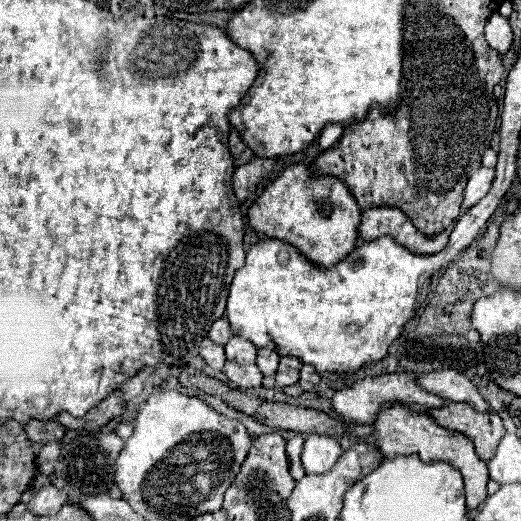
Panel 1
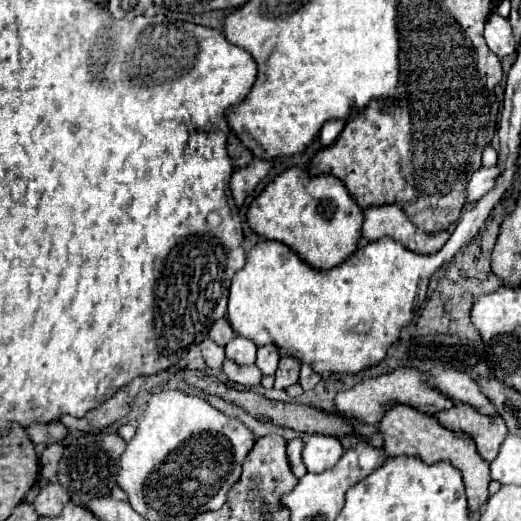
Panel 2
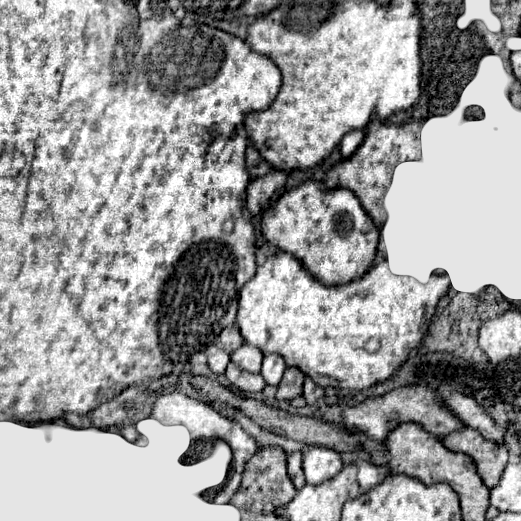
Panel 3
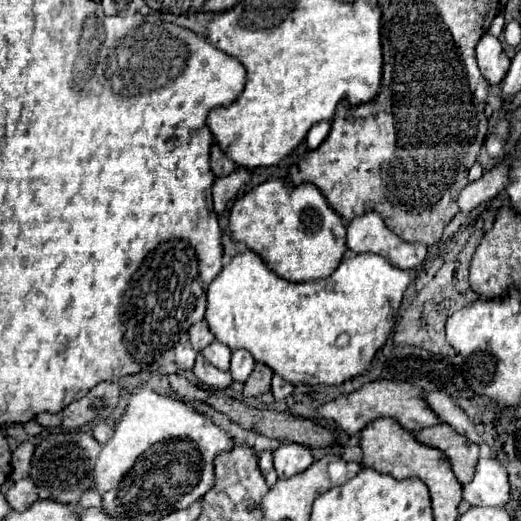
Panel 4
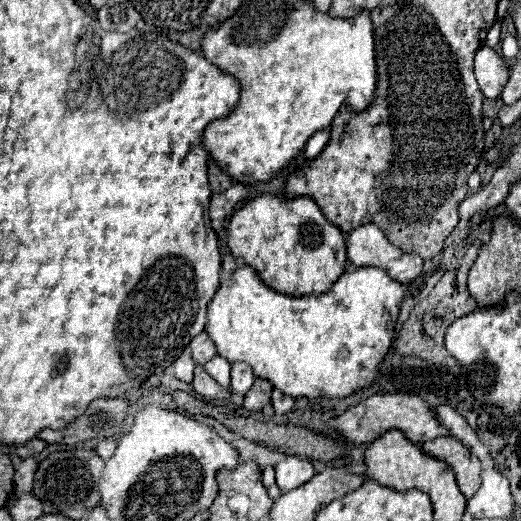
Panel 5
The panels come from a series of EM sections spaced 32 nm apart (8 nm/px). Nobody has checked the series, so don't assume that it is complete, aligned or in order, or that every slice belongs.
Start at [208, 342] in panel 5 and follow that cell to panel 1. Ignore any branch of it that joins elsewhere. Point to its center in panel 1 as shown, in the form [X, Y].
[220, 333]

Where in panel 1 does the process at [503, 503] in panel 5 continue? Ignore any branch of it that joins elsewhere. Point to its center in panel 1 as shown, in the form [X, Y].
[514, 464]

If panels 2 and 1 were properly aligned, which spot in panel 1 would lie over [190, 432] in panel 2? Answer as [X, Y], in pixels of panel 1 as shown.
[190, 432]

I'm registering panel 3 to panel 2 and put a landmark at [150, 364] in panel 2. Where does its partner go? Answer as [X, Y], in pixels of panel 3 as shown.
[155, 366]

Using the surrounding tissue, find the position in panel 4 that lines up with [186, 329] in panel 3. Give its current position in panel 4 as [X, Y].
[154, 326]

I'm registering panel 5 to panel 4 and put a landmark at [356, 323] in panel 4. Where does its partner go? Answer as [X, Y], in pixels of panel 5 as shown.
[356, 335]

